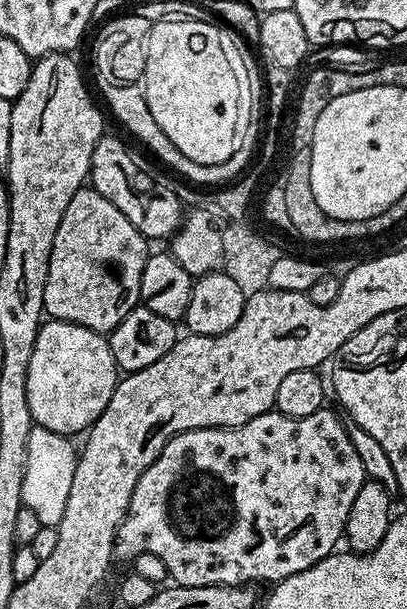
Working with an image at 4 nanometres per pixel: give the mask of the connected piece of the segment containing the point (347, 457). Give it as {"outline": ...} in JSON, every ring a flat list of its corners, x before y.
{"outline":[[325,407,314,411,314,415,306,415,302,419,294,419,293,417,287,417,281,413,275,411,269,411,258,415,254,419,250,419,250,423,242,423,238,427,233,429,191,429,185,433,180,433,176,437,172,437,166,443,166,447,162,447,162,451,158,455,158,459,154,459,154,463,150,463,150,467,146,467,146,471,142,471,142,479,138,479,138,487,134,487,132,492,132,498,130,499,130,507,126,511,126,515,122,519,122,523,118,527,116,532,116,552,117,558,125,557,125,559,131,559,142,555,143,553,149,553,150,555,158,555,158,559,162,559,162,563,166,563,168,568,168,576,175,584,189,585,190,587,206,587,207,585,242,585,245,583,261,583,260,581,268,581,267,583,275,583,286,579,290,575,294,575,298,571,306,571,314,563,318,563,326,559,337,548,336,545,345,536,345,525,347,523,347,517,350,515,350,507,354,504,354,499,358,496,359,488,362,487,366,480,366,474,364,472,364,464,362,459,358,459,358,451,354,449,354,443,350,439,348,434,348,425,345,422,340,422,341,414,339,412,331,413,331,408]]}

